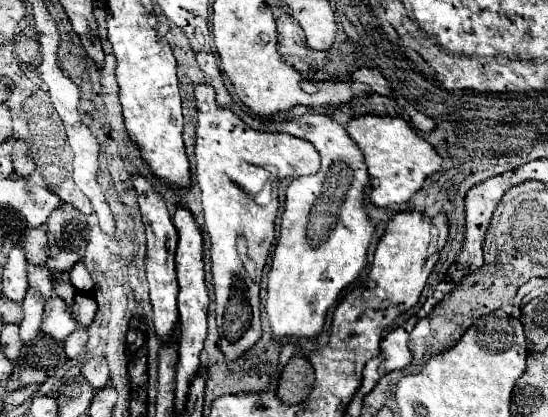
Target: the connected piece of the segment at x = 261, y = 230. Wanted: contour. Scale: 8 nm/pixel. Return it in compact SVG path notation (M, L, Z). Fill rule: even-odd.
M199 84L195 88L197 100L197 144L195 144L195 176L201 188L201 202L205 214L205 226L211 238L211 278L213 278L213 292L215 292L215 314L217 314L217 328L221 336L221 350L225 352L227 360L235 360L241 352L249 350L261 338L261 322L259 322L259 278L251 278L237 252L237 240L243 238L247 242L247 256L255 260L257 272L263 270L265 260L269 256L271 244L275 240L275 216L279 208L277 200L277 184L285 176L301 176L301 174L317 174L319 172L319 154L315 148L301 138L289 134L271 134L271 132L257 132L245 126L231 110L223 110L215 104L215 92L209 84ZM271 184L271 200L267 204L257 204L257 196L263 188Z

